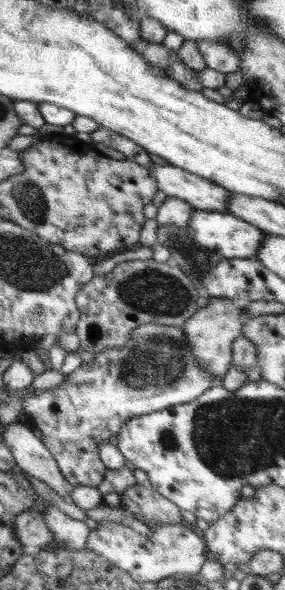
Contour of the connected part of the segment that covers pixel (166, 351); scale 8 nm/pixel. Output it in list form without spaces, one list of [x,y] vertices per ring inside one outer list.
[[[144,324],[132,330],[132,338],[122,347],[104,349],[95,354],[95,361],[83,363],[72,373],[66,374],[66,380],[58,388],[24,390],[23,413],[32,420],[36,429],[42,433],[41,441],[56,460],[62,476],[74,487],[86,485],[97,487],[104,478],[106,467],[99,455],[100,445],[117,436],[124,422],[134,416],[170,409],[176,404],[190,402],[219,383],[211,372],[207,372],[204,364],[196,361],[196,357],[188,352],[188,341],[182,326],[160,324]]]

